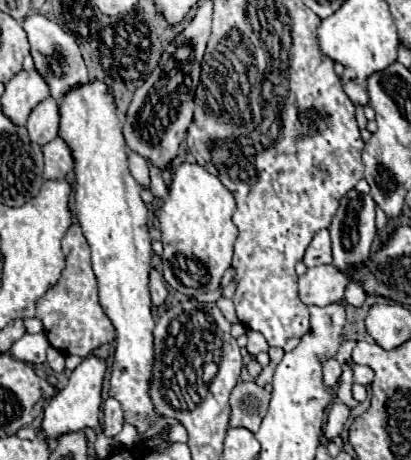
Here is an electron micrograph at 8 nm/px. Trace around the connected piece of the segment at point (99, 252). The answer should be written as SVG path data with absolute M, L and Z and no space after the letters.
M89 82L85 86L73 88L65 98L59 102L59 136L73 146L73 160L75 160L75 208L77 220L83 228L83 234L91 248L93 272L99 282L99 302L105 308L105 314L113 322L117 330L117 348L115 348L115 362L109 380L109 396L121 402L123 414L127 422L131 422L139 432L145 432L147 426L157 420L153 414L153 404L147 394L149 390L149 374L153 366L153 314L151 314L151 298L147 276L151 270L151 238L147 232L147 206L141 200L139 192L141 186L129 174L127 168L127 148L121 134L121 122L115 114L113 98L107 92L103 82Z

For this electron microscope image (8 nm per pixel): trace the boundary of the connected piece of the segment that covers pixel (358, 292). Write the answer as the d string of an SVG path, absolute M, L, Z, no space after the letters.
M351 282L345 298L347 298L347 304L351 304L351 306L355 306L355 308L361 308L361 306L365 304L365 298L367 298L367 296L365 296L365 292L361 290L361 286L357 286L357 282Z

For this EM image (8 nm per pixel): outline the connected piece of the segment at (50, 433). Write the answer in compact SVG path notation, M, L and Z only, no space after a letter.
M91 354L87 356L71 374L69 378L69 384L59 392L55 394L49 404L45 406L45 412L43 412L43 422L41 422L41 428L43 428L43 434L49 438L49 440L57 440L61 434L65 432L73 432L73 430L83 430L87 426L99 430L101 428L101 422L99 422L99 408L101 408L101 390L103 390L103 380L105 380L105 372L107 372L107 360L97 356L97 354Z

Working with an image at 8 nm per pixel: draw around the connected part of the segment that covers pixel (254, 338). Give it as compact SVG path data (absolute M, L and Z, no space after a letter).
M247 330L247 338L249 338L249 342L247 342L247 352L249 352L251 356L257 356L259 350L269 350L269 344L267 344L267 340L263 338L261 332Z

